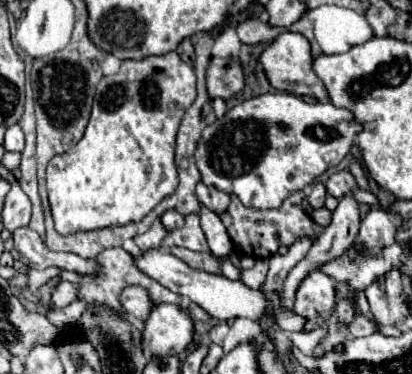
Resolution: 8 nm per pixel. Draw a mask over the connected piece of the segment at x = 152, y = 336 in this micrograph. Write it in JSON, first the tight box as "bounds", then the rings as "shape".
{"bounds":[142,304,194,356],"shape":[[[158,304],[142,330],[142,346],[154,356],[172,356],[188,348],[194,324],[186,310],[176,304]]]}

